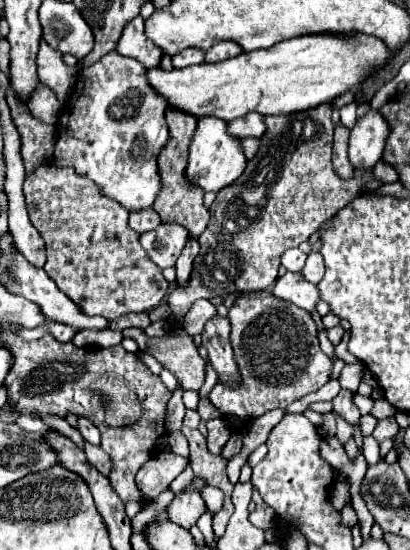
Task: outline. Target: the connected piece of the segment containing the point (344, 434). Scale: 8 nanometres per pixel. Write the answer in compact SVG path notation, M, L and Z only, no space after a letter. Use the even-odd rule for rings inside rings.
M332 412L332 414L334 414L334 418L336 418L336 438L338 438L342 444L346 444L346 442L352 438L354 428L352 428L340 414L336 414L336 412Z

